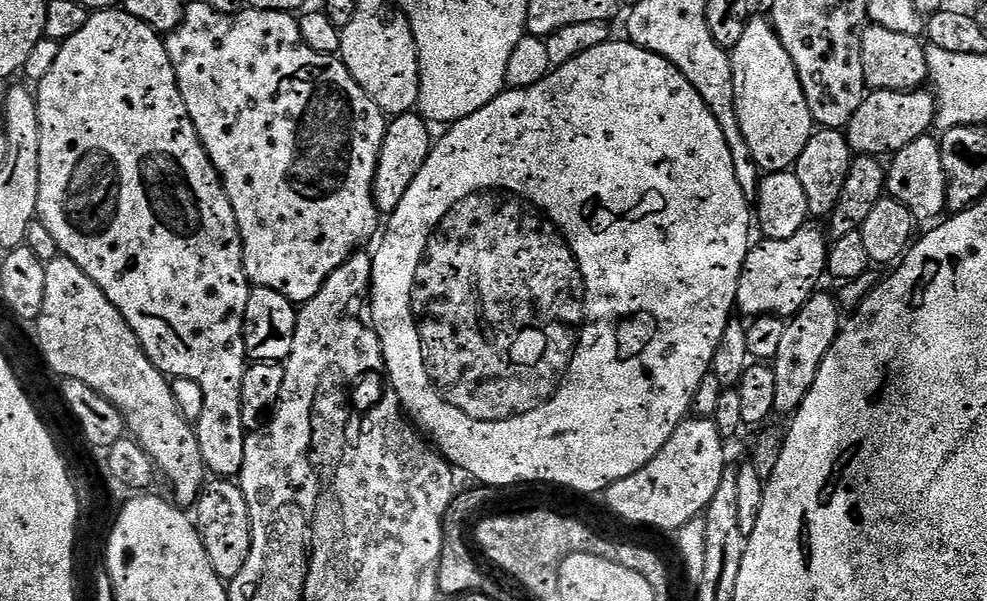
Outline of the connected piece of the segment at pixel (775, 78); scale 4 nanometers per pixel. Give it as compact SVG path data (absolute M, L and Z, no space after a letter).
M760 19L750 21L746 34L734 49L740 129L757 166L765 173L782 172L798 162L810 142L814 131L814 104L796 68L795 58L788 52L779 32L767 19Z

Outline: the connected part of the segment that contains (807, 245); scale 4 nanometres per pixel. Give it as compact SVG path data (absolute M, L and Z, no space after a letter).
M806 226L798 230L794 238L785 240L764 238L761 239L761 244L759 241L749 248L736 295L739 315L748 316L747 318L758 316L791 318L812 297L812 293L821 287L820 279L825 279L828 271L830 236L827 231L824 233L822 229L812 227Z

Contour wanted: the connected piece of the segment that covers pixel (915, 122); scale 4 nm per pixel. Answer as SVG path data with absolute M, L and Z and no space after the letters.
M928 90L869 91L846 129L848 145L852 147L853 153L884 158L884 155L887 157L910 146L910 142L914 142L919 136L929 135L930 129L936 122L938 100L933 93L931 96L924 91Z

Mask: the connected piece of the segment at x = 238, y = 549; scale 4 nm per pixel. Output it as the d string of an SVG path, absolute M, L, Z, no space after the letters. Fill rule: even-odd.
M220 478L205 485L204 491L196 503L196 521L204 539L204 548L211 558L217 574L223 580L236 577L244 568L252 546L249 541L252 534L249 528L251 512L245 494L233 481Z

